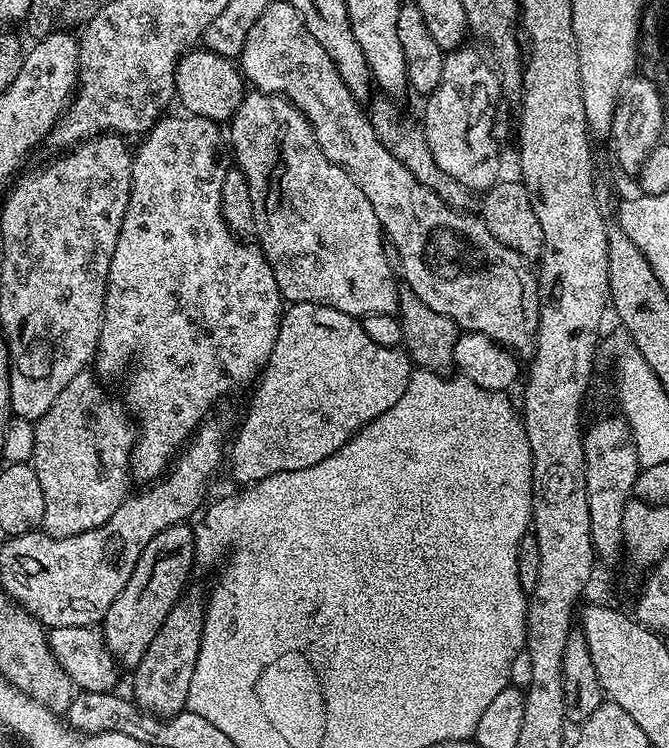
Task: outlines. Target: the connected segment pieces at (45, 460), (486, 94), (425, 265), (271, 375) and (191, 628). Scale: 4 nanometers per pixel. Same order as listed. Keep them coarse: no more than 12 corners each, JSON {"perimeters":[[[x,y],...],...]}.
{"perimeters":[[[79,372],[35,421],[42,528],[102,526],[130,492],[130,418]],[[461,46],[423,101],[434,162],[483,194],[502,176],[491,134],[502,85]],[[292,3],[238,67],[370,198],[403,283],[464,332],[533,347],[533,265],[426,190]],[[289,303],[232,444],[240,486],[309,468],[414,365]],[[189,591],[134,670],[145,712],[185,711],[204,633]]]}

